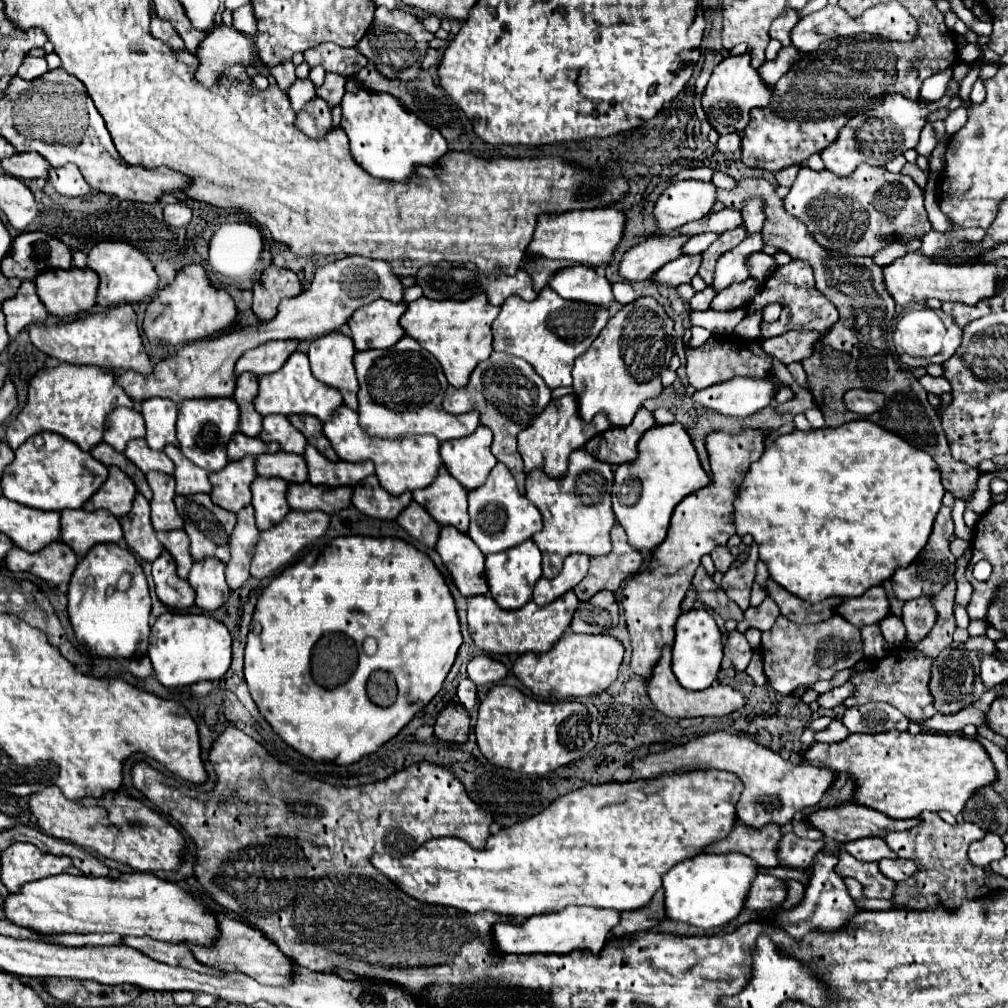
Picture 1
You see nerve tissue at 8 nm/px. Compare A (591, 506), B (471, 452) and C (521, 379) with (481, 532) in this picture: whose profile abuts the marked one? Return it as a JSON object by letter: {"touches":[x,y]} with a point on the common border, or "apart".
{"A":{"touches":[539,514]},"B":{"touches":[485,479]},"C":{"touches":[513,477]}}

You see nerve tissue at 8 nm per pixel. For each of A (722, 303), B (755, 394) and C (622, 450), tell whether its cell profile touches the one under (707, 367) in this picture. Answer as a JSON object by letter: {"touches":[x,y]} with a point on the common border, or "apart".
{"A":"apart","B":{"touches":[731,379]},"C":"apart"}

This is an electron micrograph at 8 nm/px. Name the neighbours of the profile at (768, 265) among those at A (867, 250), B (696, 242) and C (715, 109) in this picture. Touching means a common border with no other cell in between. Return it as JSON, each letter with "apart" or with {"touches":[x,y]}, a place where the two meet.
{"A":"apart","B":"apart","C":"apart"}

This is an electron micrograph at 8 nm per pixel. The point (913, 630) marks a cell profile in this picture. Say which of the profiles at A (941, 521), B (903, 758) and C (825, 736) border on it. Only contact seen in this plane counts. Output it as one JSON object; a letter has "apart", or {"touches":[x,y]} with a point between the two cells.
{"A":{"touches":[917,597]},"B":"apart","C":"apart"}

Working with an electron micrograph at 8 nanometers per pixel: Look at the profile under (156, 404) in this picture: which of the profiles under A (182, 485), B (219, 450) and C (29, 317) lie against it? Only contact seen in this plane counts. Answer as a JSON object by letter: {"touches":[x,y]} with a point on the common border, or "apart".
{"A":{"touches":[170,444]},"B":{"touches":[176,426]},"C":"apart"}

